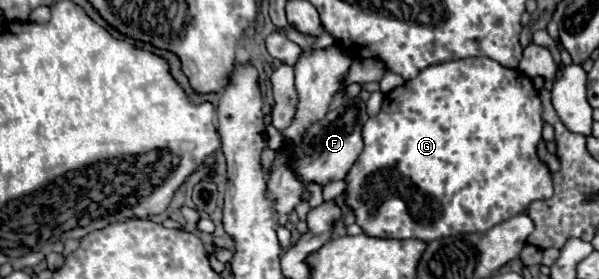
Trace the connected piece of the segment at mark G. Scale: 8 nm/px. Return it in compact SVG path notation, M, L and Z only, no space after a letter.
M468 57L468 59L436 63L420 71L418 77L386 93L378 115L368 117L368 121L364 123L362 127L364 149L344 177L346 181L344 203L348 209L352 209L356 217L356 225L362 229L362 233L370 237L378 237L378 239L418 239L418 241L428 243L434 239L460 235L460 233L484 233L492 229L496 223L502 223L504 219L524 213L532 201L546 201L552 197L552 173L548 165L538 157L538 143L542 139L542 127L544 127L544 119L542 119L542 103L540 103L538 91L532 79L524 75L520 69L502 67L500 63L488 57Z

